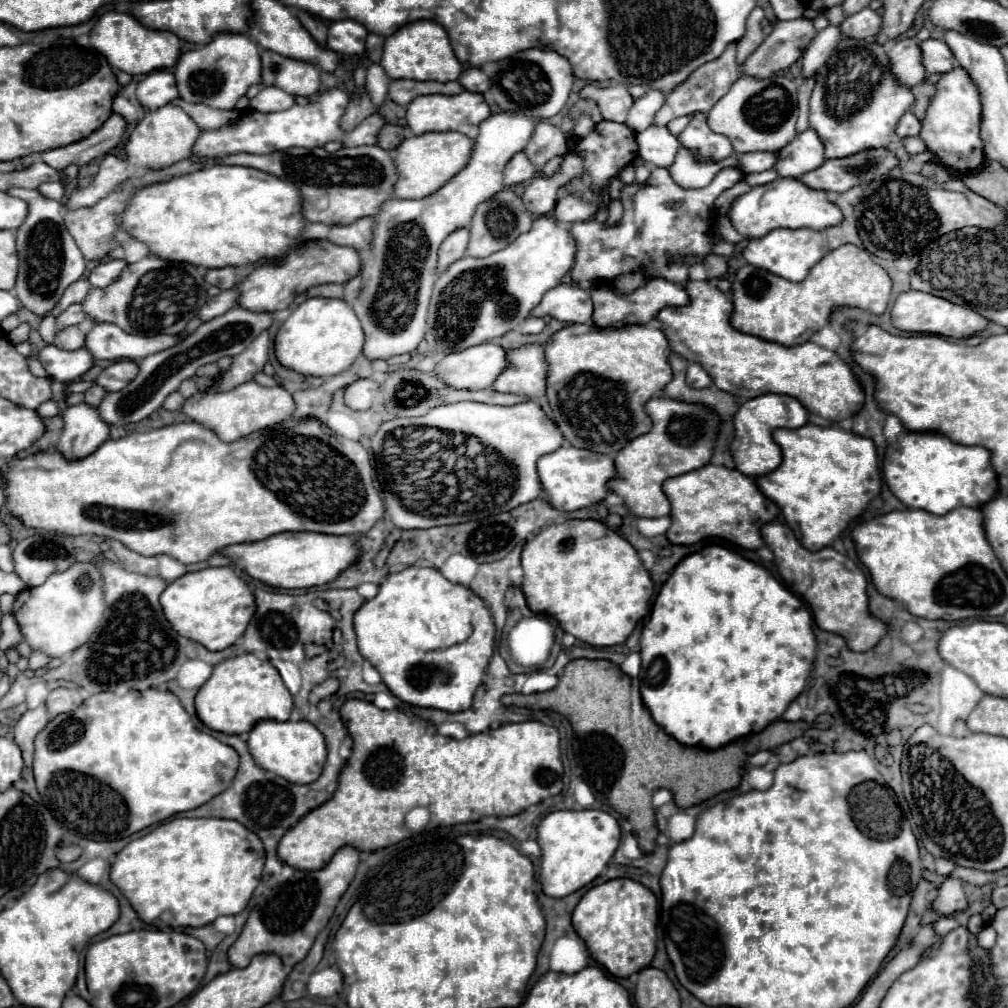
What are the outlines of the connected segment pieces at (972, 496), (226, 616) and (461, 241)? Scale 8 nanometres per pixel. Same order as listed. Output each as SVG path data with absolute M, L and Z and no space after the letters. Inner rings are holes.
M904 431L896 445L890 445L882 461L884 481L890 491L910 509L946 515L962 505L982 507L998 495L998 475L992 467L992 453L984 447L966 447L934 431Z
M206 567L202 571L186 573L170 583L162 597L162 609L176 633L198 641L210 651L222 651L230 647L248 627L256 613L256 599L242 577L232 567Z
M464 227L456 229L454 233L450 233L446 237L446 241L442 243L442 249L438 251L438 273L446 271L448 265L452 265L454 261L458 261L466 255L468 239L470 239L470 231Z

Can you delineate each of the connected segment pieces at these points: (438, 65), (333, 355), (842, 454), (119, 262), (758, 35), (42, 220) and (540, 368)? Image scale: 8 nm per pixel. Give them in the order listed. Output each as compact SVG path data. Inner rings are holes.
M416 21L414 25L404 25L398 33L390 35L384 43L384 53L380 65L390 79L414 79L414 81L456 81L462 73L462 65L456 59L446 29L434 21Z
M306 299L280 325L276 335L276 357L280 365L314 377L332 377L346 371L362 355L362 347L362 325L354 309L342 299Z
M808 423L800 429L778 429L774 431L774 441L782 447L784 461L776 471L758 477L758 487L768 499L772 499L780 507L786 523L808 551L820 551L822 547L830 547L836 539L842 537L848 525L862 515L868 503L880 495L882 479L878 473L874 443L856 433L842 431L840 427L818 427L814 423Z
M114 259L114 261L106 261L106 263L102 263L102 265L98 265L92 273L90 273L90 283L94 285L94 287L106 287L106 285L110 285L110 283L114 283L120 275L122 275L122 271L128 267L128 263L124 261L124 259Z
M756 7L750 17L748 17L748 29L746 29L746 35L738 41L738 53L736 53L736 59L738 63L742 63L764 39L764 31L760 27L760 21L764 19L764 9L762 7Z
M10 187L6 193L24 199L30 205L30 213L16 233L16 251L20 259L20 269L18 269L18 281L14 285L14 293L24 309L42 317L56 307L56 303L60 301L60 297L64 295L70 283L84 277L86 259L66 229L62 203L46 199L38 191L20 189L20 187Z
M526 345L510 353L510 369L494 381L494 389L500 393L524 395L538 399L546 393L548 361L542 345Z

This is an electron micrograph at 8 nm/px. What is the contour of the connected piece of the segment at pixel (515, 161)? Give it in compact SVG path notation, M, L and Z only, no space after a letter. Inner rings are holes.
M516 153L508 165L504 167L504 185L506 187L512 187L512 185L518 185L518 183L524 183L524 181L530 181L534 177L534 165L526 159L524 153Z

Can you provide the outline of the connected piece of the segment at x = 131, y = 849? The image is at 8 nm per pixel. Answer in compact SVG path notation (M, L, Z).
M176 817L158 825L148 835L128 843L110 869L112 883L132 903L144 923L162 921L168 927L204 927L220 915L238 915L260 883L266 851L262 839L234 819Z

